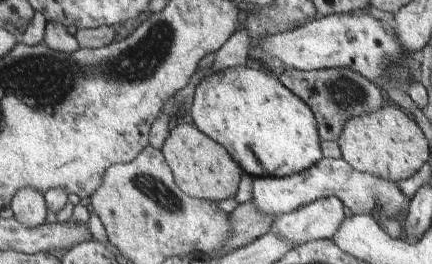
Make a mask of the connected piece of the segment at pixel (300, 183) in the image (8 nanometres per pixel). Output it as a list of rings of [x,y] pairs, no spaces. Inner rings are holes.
[[[323,158],[312,169],[302,171],[300,175],[284,177],[284,179],[278,179],[278,177],[254,178],[251,200],[256,203],[256,207],[262,213],[268,213],[268,215],[274,215],[278,218],[286,213],[298,211],[314,201],[331,196],[337,196],[354,215],[369,214],[371,216],[374,213],[379,213],[376,215],[376,221],[394,239],[406,235],[404,227],[406,227],[406,217],[409,213],[411,200],[400,191],[400,187],[394,181],[386,181],[382,177],[357,171],[343,158]]]

